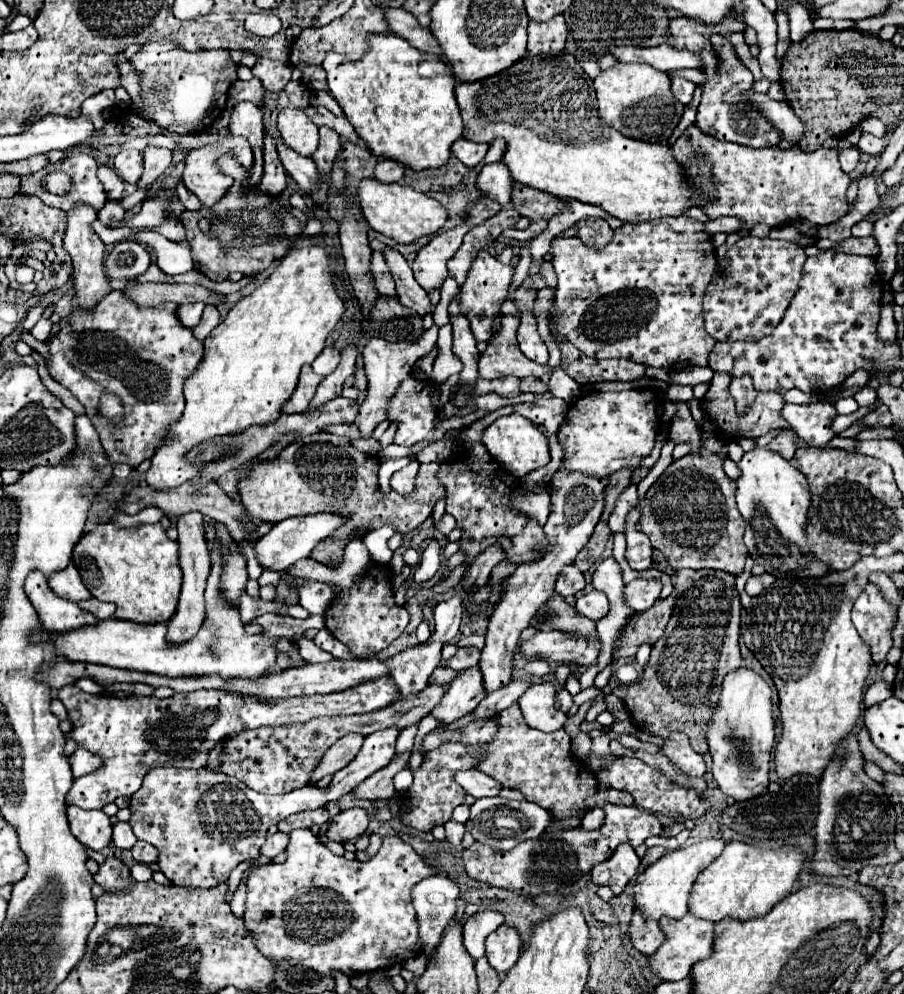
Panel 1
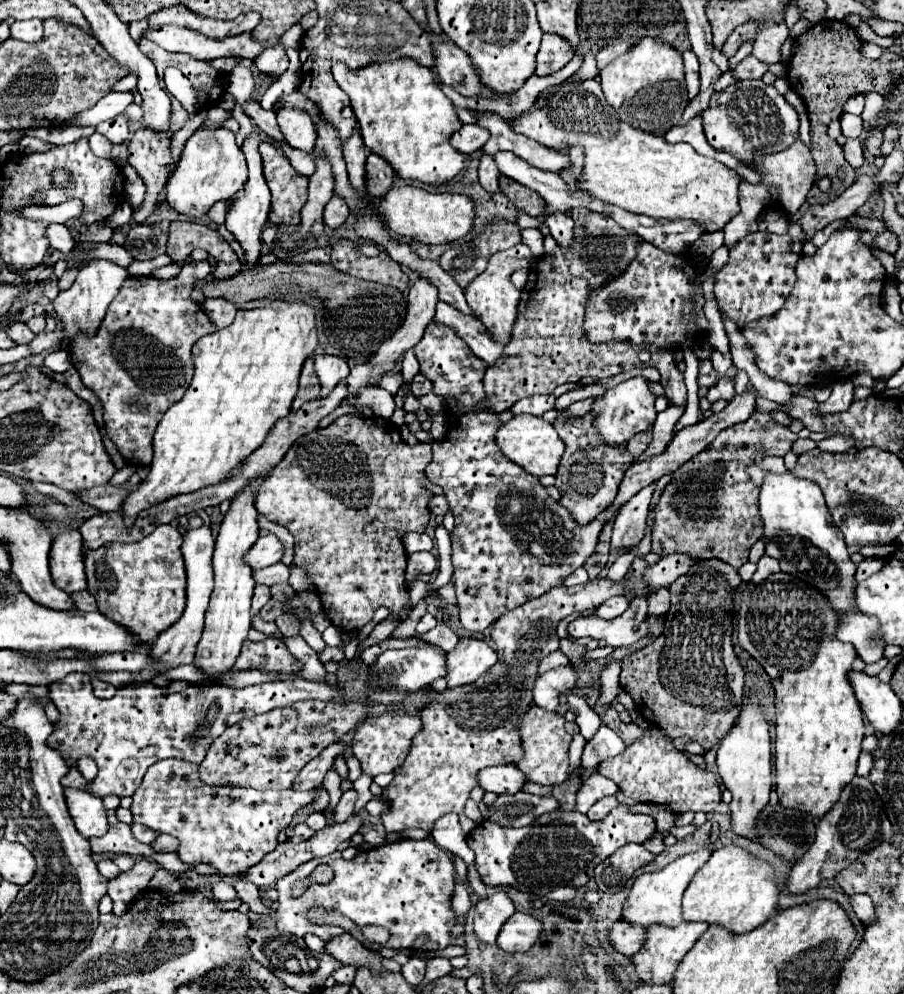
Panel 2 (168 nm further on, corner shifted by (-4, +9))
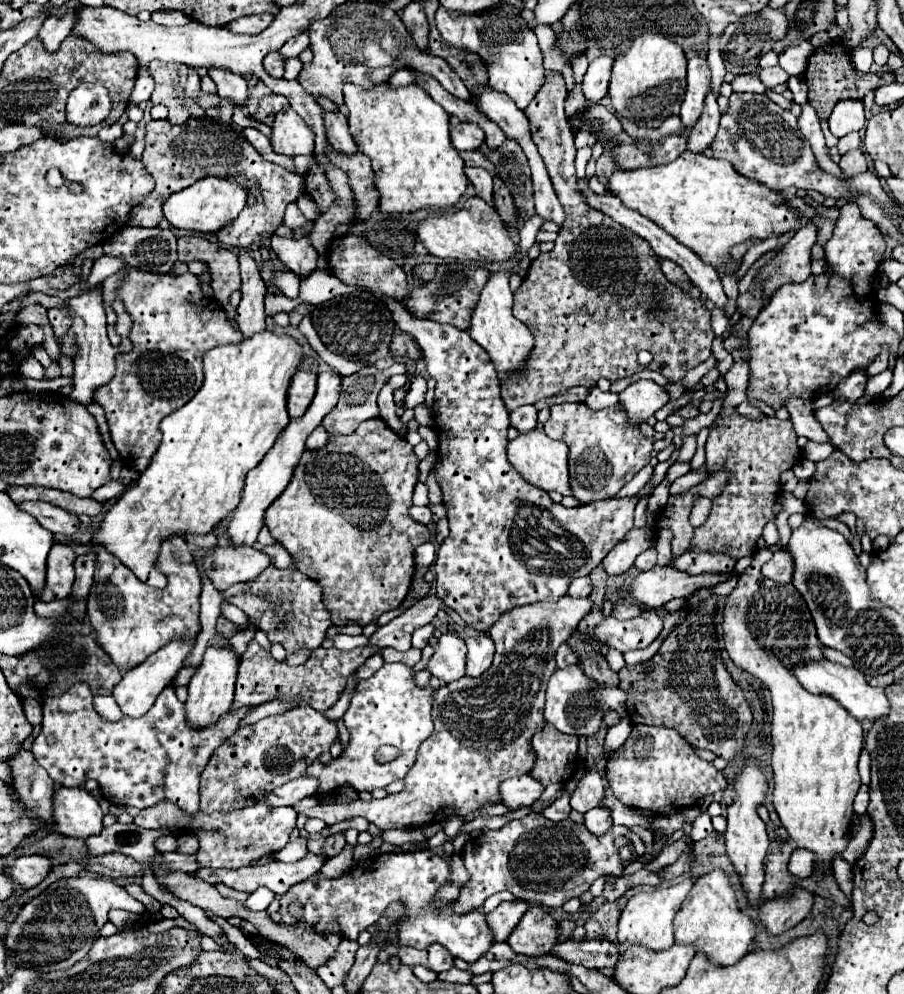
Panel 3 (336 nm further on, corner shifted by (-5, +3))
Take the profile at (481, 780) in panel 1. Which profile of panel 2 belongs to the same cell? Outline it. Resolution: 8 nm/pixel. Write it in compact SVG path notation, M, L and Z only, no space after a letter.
M506 764L506 766L492 766L492 768L484 768L478 774L478 782L486 792L494 792L494 794L516 794L524 788L526 784L526 776L514 766L514 764Z

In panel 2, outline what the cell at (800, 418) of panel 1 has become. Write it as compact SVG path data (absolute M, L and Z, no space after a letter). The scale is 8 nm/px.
M850 380L836 382L836 384L832 384L830 398L824 404L820 404L820 414L832 414L832 412L848 410L852 400L854 400L854 384Z

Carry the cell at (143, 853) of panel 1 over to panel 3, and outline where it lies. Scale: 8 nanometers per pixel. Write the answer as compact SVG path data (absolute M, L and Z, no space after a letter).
M181 834L179 836L177 852L181 852L181 854L195 854L197 850L199 850L199 844L195 842L195 836L189 836L189 834Z

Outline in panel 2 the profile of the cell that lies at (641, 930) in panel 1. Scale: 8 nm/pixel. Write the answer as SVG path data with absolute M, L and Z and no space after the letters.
M618 920L618 922L614 922L614 924L608 928L610 944L614 946L616 952L620 952L620 954L624 954L624 956L636 954L634 950L638 950L638 948L642 946L644 934L646 934L646 928L642 928L642 926L632 926L632 924L624 922L624 920Z

